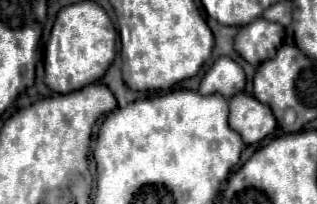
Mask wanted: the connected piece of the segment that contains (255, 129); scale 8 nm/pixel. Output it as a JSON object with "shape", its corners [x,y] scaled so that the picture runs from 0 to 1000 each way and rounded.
{"shape":[[[763,451],[726,480],[726,627],[751,647],[776,706],[808,706],[871,627],[871,578],[852,520]]]}

